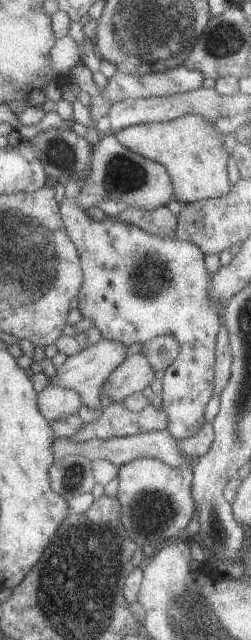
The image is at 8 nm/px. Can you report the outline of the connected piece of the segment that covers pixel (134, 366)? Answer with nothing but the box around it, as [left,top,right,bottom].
[102,352,153,402]

